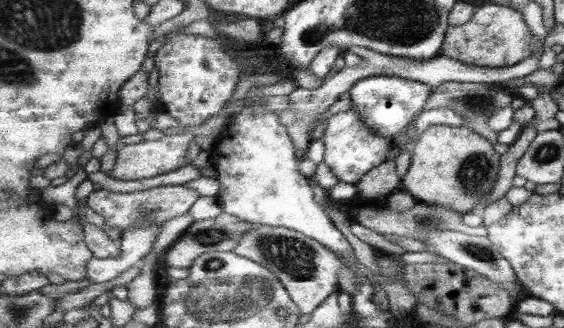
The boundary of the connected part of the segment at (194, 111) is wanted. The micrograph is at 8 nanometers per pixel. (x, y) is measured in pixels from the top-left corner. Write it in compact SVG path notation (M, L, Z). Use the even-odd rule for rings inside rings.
M181 28L166 34L166 41L153 61L159 72L159 107L164 107L183 125L202 125L221 113L226 101L234 95L238 81L242 80L237 63L221 41L204 35L188 35Z

